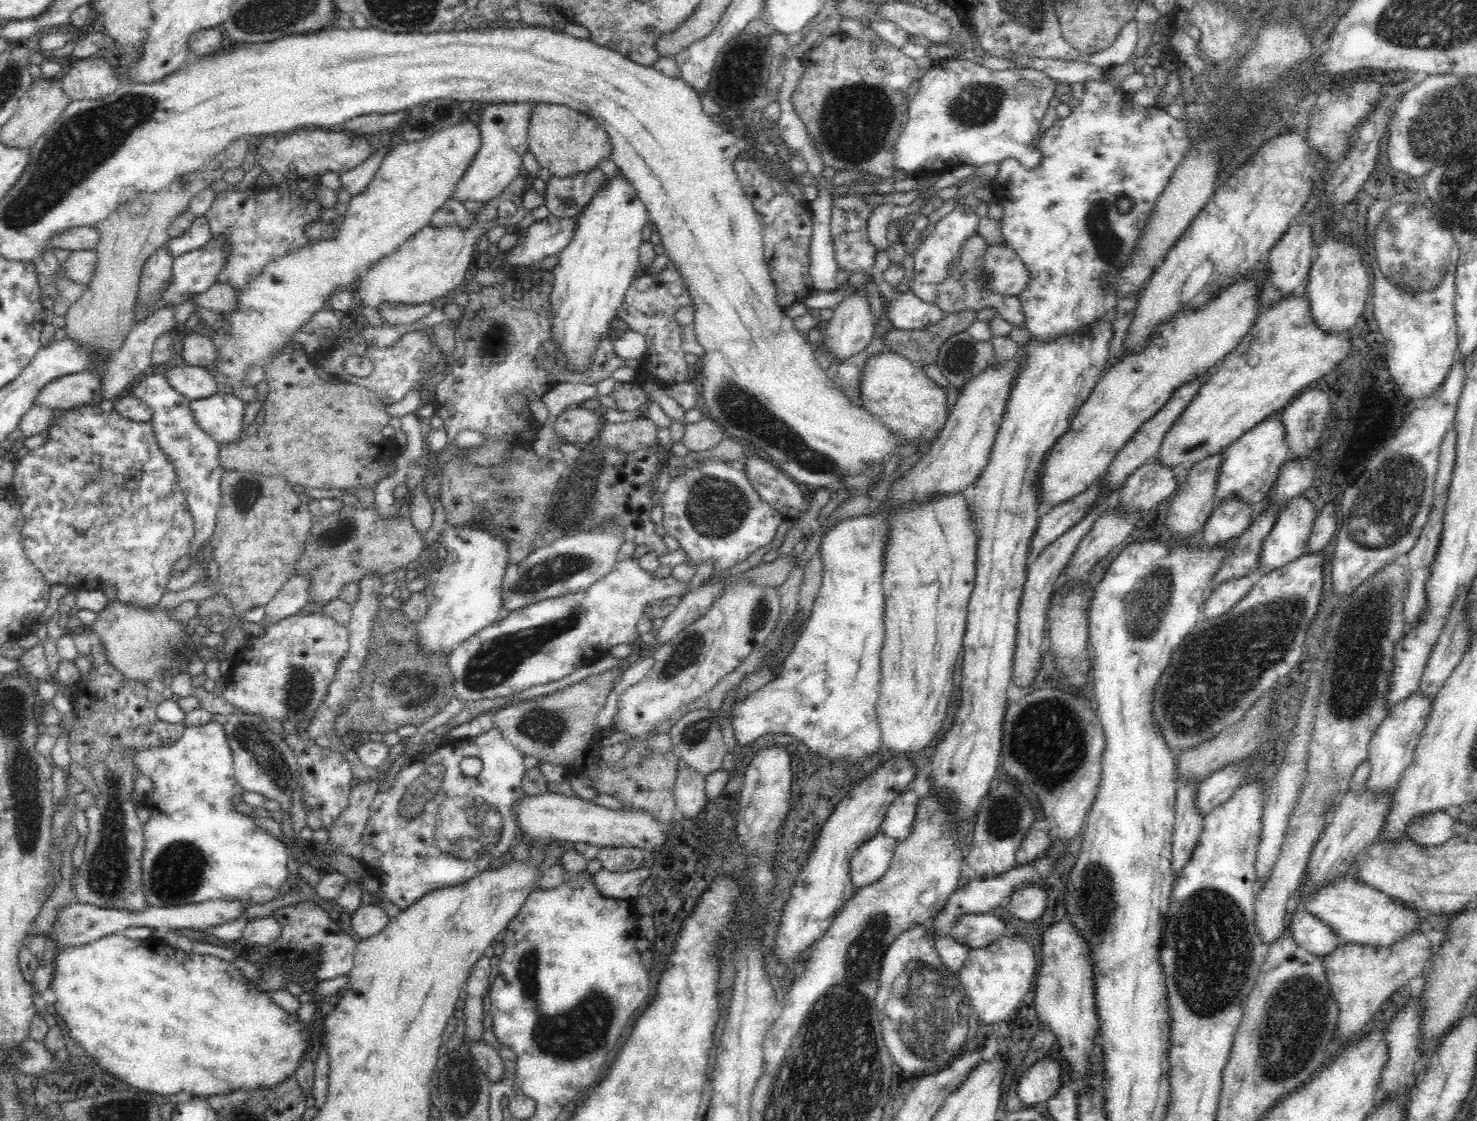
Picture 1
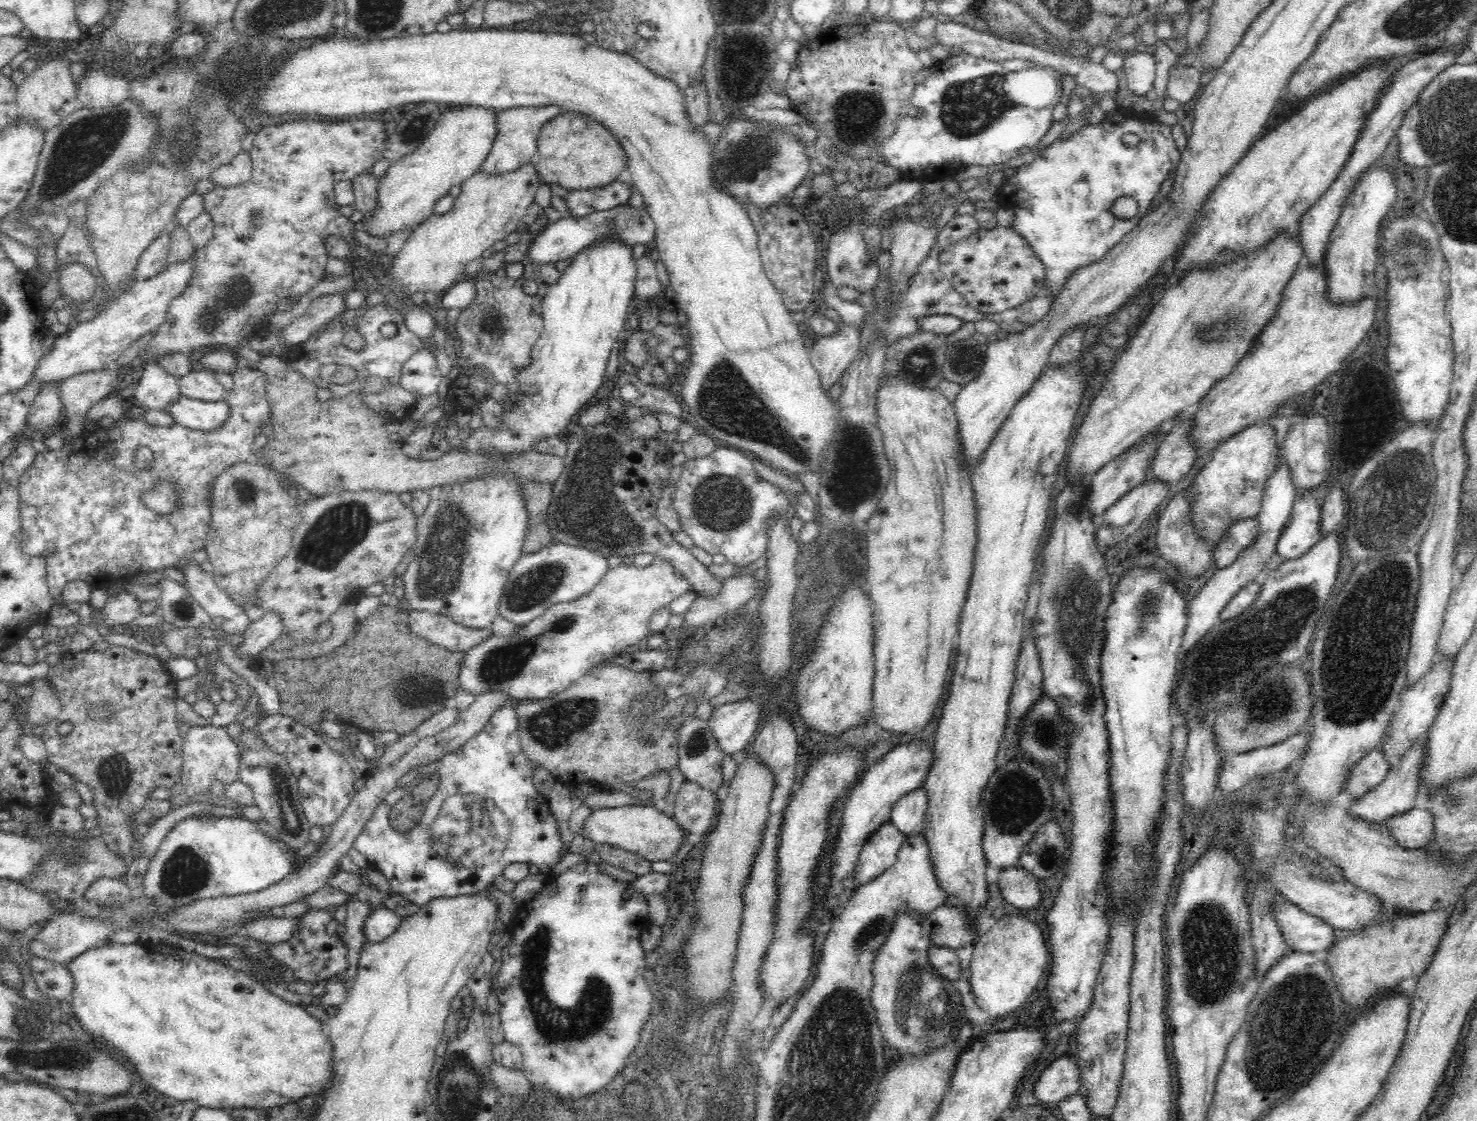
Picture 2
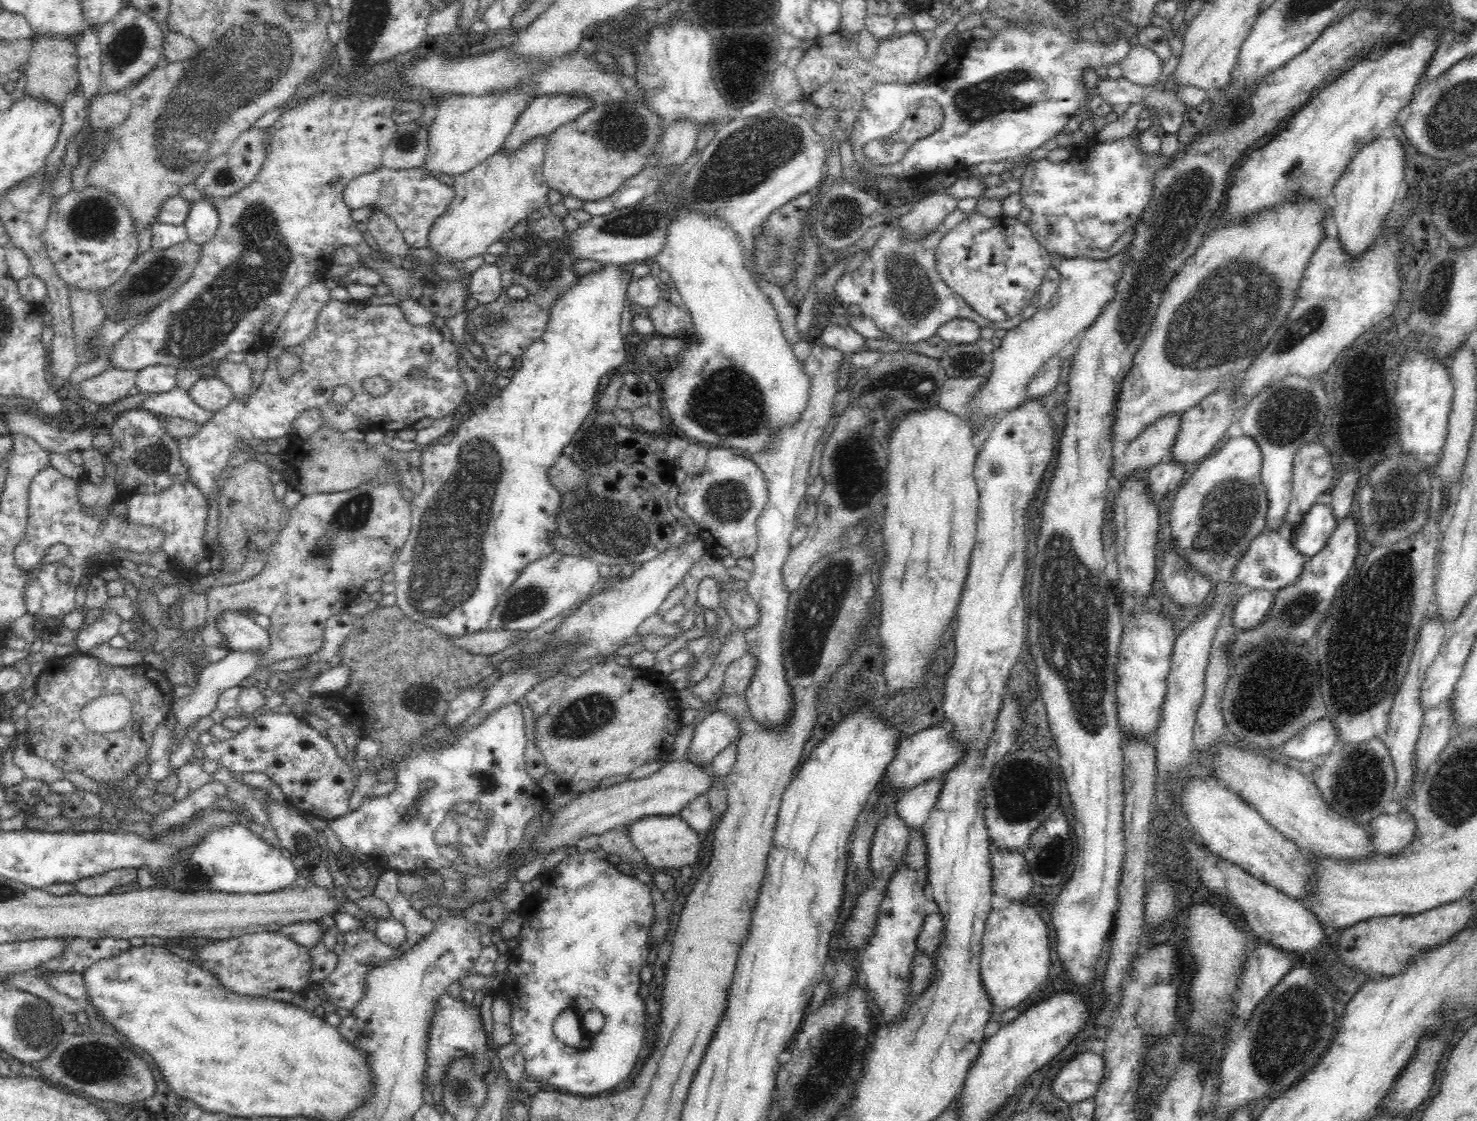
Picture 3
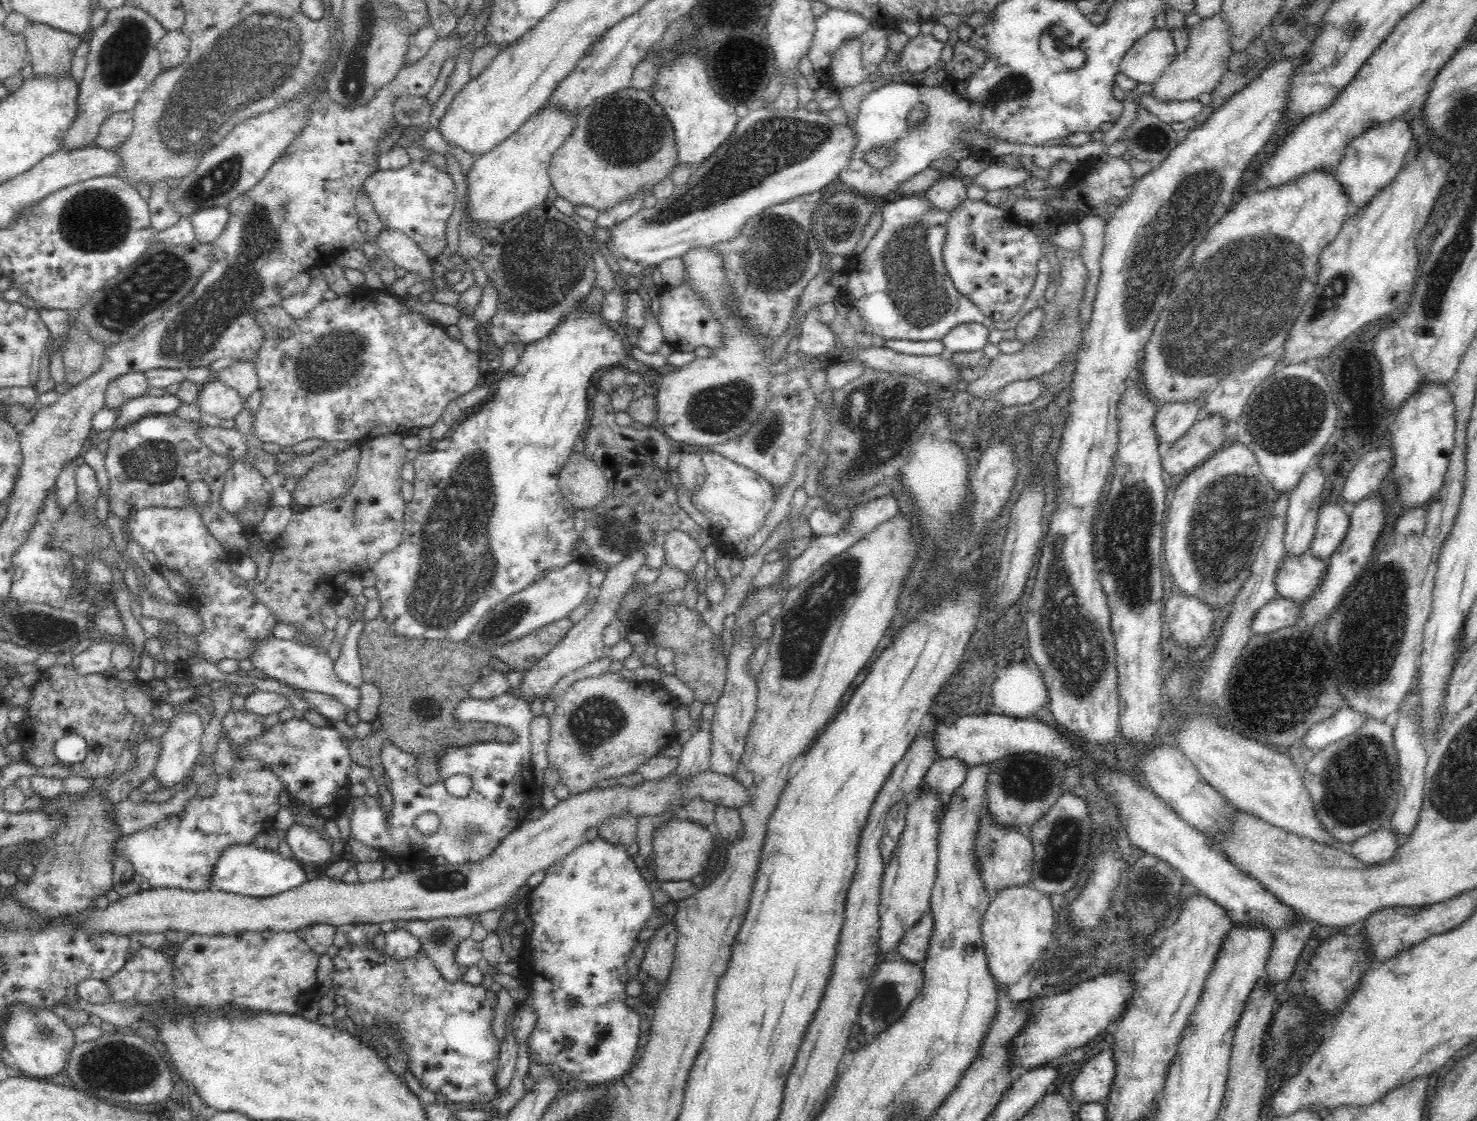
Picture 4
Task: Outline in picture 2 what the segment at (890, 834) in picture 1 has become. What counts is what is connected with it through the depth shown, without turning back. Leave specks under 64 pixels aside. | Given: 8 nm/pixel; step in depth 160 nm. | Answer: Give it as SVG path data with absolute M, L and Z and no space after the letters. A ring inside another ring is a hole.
M922 787L900 797L891 810L890 823L905 835L920 832L924 827L928 799Z

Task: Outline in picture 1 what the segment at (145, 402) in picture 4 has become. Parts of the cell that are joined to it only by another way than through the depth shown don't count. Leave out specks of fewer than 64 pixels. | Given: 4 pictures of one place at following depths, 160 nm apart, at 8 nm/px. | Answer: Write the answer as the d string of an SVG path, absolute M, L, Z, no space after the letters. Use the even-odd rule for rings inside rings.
M218 394L190 402L198 427L218 444L242 439L246 404L233 394Z

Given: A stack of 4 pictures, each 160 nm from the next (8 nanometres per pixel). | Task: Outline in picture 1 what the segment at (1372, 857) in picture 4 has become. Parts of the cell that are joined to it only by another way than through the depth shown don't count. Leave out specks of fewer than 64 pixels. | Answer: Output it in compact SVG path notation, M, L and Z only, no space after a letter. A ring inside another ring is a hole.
M1444 810L1424 815L1410 823L1407 838L1419 845L1440 846L1459 831L1457 820Z

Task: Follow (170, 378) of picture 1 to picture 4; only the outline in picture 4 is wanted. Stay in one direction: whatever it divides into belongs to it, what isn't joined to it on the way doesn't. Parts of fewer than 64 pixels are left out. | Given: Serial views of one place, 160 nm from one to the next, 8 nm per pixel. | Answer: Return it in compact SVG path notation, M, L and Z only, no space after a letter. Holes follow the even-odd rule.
M215 377L202 386L194 403L202 412L225 421L235 419L243 409L243 399L238 391L225 386Z

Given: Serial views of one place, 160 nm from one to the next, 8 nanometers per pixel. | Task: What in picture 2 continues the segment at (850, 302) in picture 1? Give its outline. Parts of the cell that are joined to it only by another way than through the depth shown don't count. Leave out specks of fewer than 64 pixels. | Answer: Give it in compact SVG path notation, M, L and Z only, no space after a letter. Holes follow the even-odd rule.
M839 321L834 334L814 338L809 355L819 372L824 391L838 382L840 374L858 356L861 328Z

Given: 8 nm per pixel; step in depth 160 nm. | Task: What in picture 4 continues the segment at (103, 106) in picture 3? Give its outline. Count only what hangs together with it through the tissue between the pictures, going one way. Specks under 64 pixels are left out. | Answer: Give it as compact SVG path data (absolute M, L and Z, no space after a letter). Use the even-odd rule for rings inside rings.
M130 110L114 112L114 114L108 115L108 118L104 118L104 122L100 124L95 142L100 148L112 149L130 136L132 126L134 126L134 121Z

